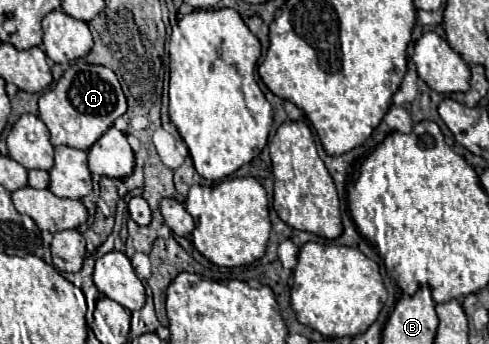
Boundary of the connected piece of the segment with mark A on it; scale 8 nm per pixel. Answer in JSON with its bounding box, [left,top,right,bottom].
[39,64,127,150]

